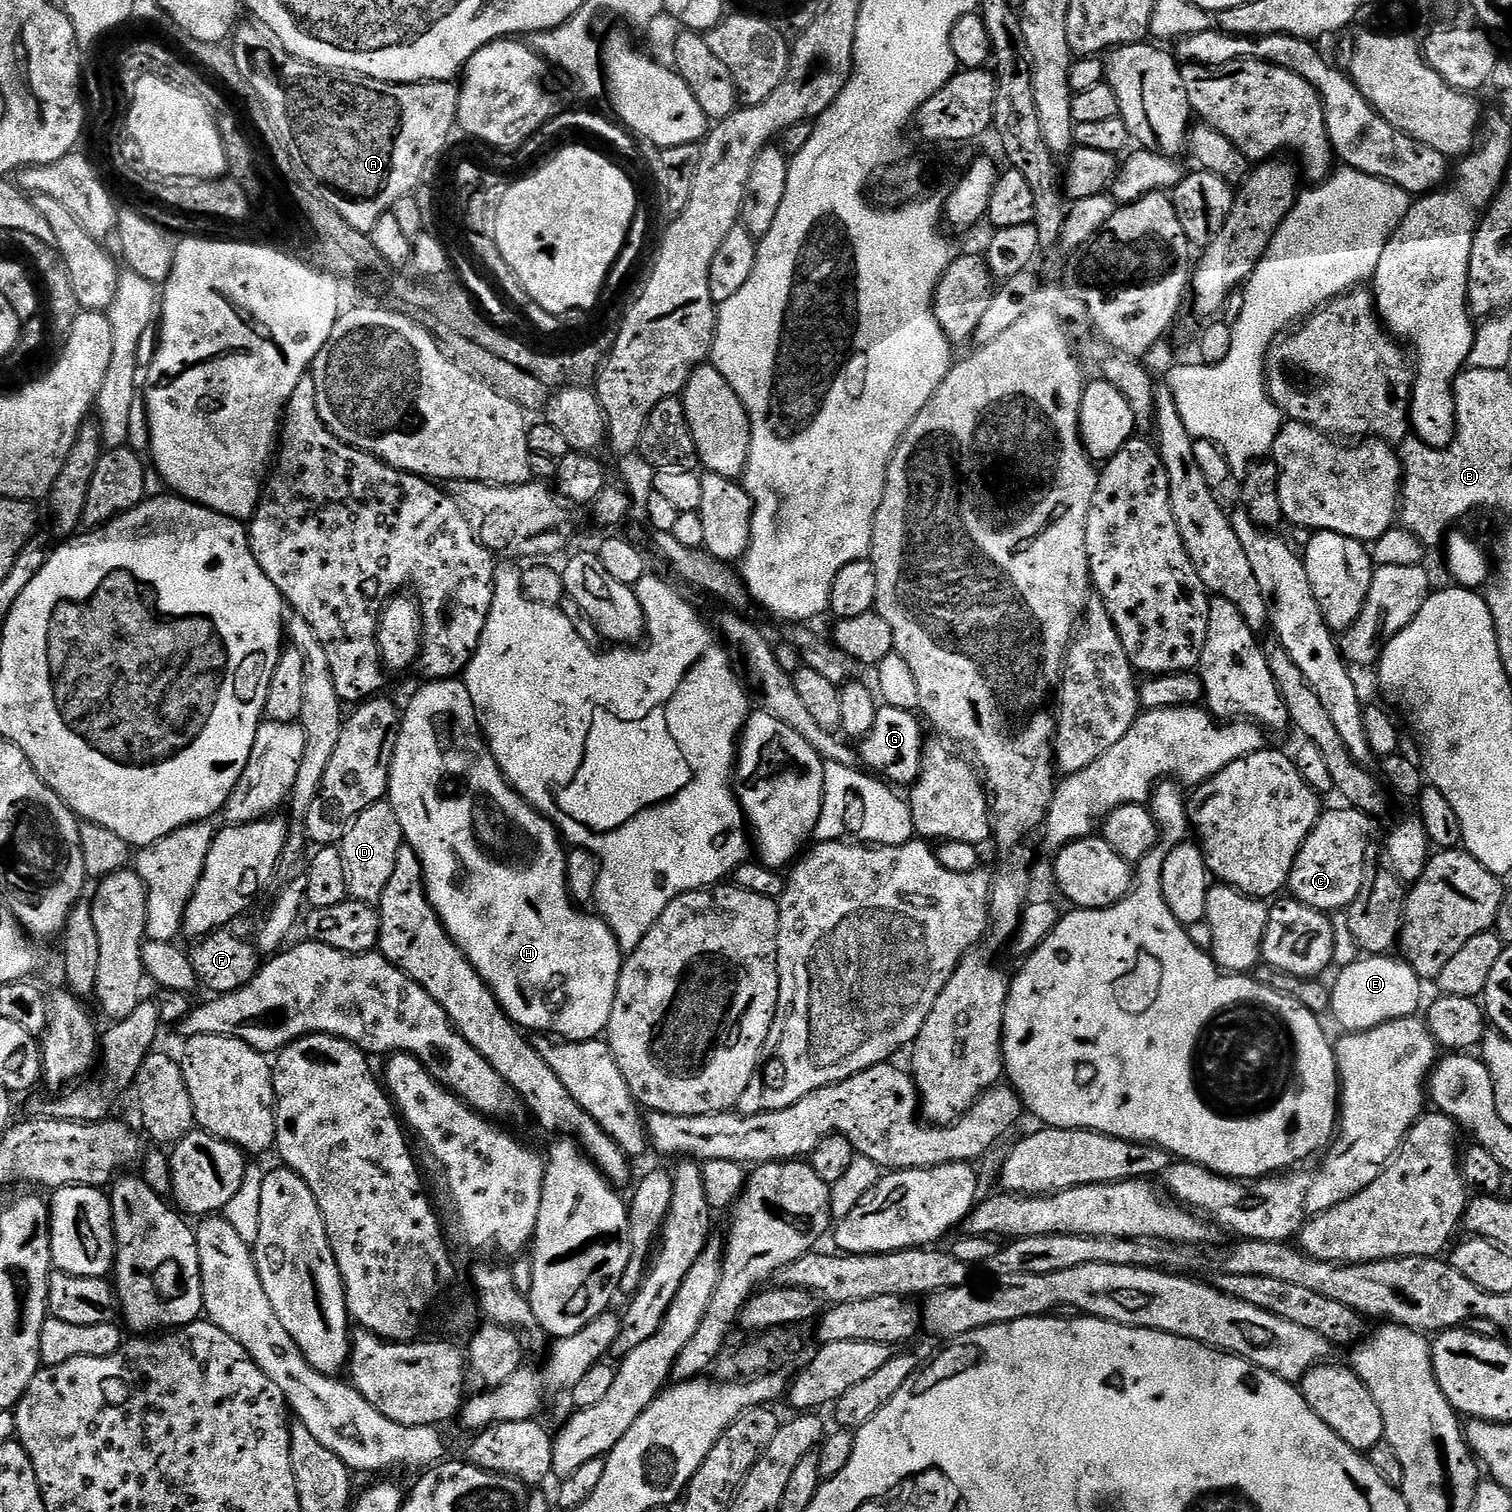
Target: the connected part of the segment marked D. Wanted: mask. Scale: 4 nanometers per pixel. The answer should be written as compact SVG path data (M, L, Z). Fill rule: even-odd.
M387 799L366 806L353 820L345 824L338 847L344 885L351 899L365 902L379 901L382 890L394 870L394 858L402 847L403 839L404 835L398 826L398 818Z

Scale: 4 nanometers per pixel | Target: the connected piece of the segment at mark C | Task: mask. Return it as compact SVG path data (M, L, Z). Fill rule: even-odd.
M1339 807L1321 811L1314 830L1302 842L1302 850L1298 850L1287 886L1295 900L1325 914L1347 910L1358 898L1364 881L1366 846L1370 843L1368 831L1373 824L1364 812Z

